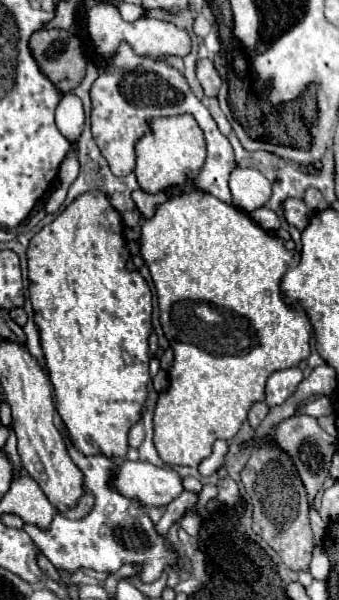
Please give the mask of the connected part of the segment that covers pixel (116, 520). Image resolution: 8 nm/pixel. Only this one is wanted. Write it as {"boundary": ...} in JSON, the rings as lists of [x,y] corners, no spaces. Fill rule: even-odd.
{"boundary":[[[63,431],[69,447],[69,455],[73,463],[83,473],[83,487],[85,491],[93,493],[95,503],[91,511],[83,519],[67,519],[61,513],[55,515],[51,527],[47,531],[41,531],[35,525],[25,525],[23,529],[31,535],[33,543],[39,547],[39,551],[59,569],[63,571],[75,571],[81,567],[89,567],[95,571],[105,573],[117,573],[121,565],[131,563],[137,567],[135,579],[141,583],[153,583],[161,577],[161,573],[169,567],[177,567],[179,553],[173,551],[165,537],[161,537],[155,529],[155,523],[149,519],[143,505],[135,499],[127,499],[125,495],[119,495],[119,491],[111,491],[111,471],[115,471],[115,465],[105,455],[87,457],[79,453],[67,433]]]}

